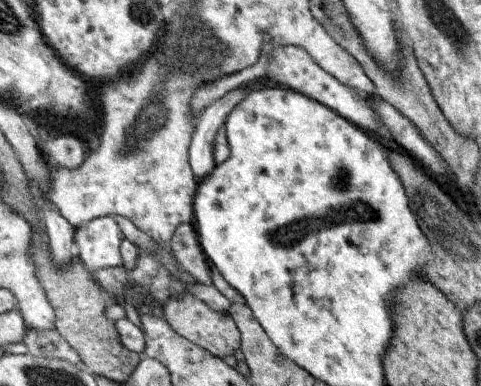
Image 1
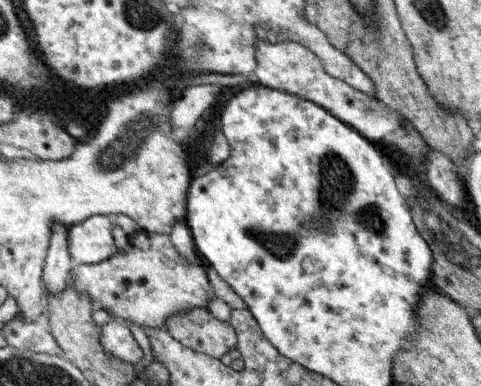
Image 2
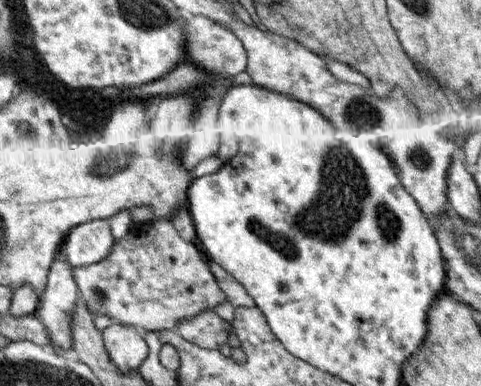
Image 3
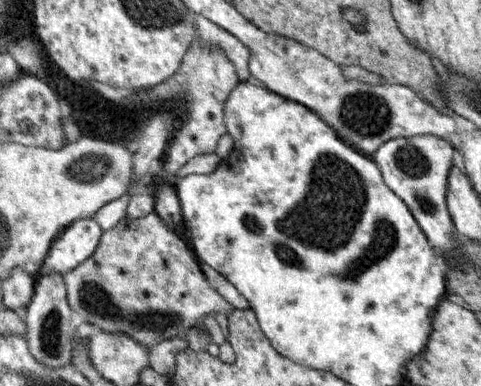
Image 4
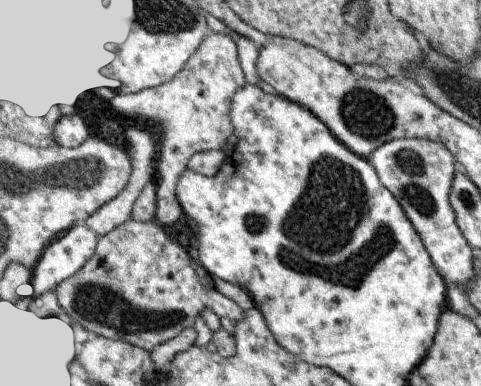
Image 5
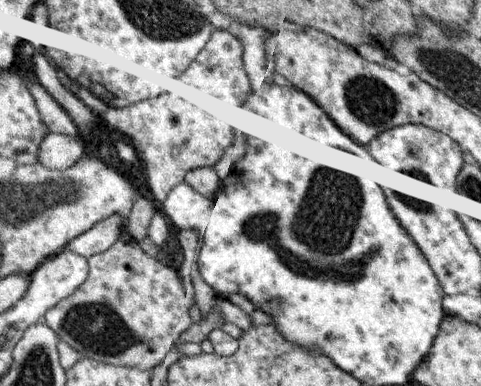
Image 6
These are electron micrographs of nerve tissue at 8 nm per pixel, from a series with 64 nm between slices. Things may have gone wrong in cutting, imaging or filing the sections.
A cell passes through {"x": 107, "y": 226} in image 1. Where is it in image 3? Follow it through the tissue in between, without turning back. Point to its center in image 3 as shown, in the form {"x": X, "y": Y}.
{"x": 86, "y": 244}

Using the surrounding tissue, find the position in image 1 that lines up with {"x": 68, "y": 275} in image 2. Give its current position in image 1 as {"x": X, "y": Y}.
{"x": 70, "y": 278}

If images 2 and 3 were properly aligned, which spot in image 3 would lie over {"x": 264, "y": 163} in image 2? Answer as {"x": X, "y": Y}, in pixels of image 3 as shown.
{"x": 273, "y": 162}

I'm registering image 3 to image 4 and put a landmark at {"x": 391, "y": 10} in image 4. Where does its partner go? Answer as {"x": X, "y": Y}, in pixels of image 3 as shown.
{"x": 385, "y": 11}

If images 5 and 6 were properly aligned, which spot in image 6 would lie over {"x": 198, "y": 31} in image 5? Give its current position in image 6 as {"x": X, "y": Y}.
{"x": 196, "y": 34}

